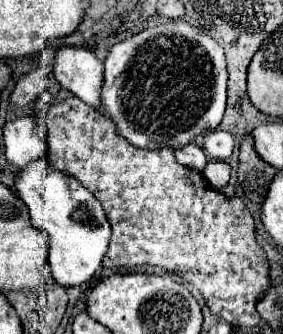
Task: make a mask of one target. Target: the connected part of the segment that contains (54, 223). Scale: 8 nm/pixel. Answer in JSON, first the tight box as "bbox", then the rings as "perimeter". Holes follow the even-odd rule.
{"bbox":[16,155,110,289],"perimeter":[[[46,155],[16,175],[16,191],[30,211],[32,225],[50,237],[48,263],[54,281],[66,289],[88,283],[100,267],[110,241],[110,223],[96,197],[74,177],[54,171]],[[76,211],[82,211],[82,215],[76,217]]]}

